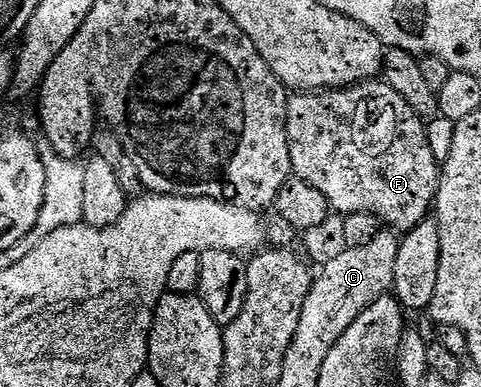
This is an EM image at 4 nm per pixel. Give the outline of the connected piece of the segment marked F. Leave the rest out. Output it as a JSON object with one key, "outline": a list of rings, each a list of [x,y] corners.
{"outline":[[[383,81],[358,83],[355,87],[330,87],[328,91],[303,91],[290,94],[287,105],[287,141],[291,149],[293,175],[307,181],[307,185],[315,185],[315,189],[319,189],[319,193],[327,197],[330,208],[334,212],[341,211],[342,216],[374,214],[375,217],[381,219],[386,228],[397,233],[409,232],[430,218],[435,207],[440,179],[440,164],[431,151],[431,145],[428,144],[426,124],[426,120],[419,118],[415,109],[411,109],[411,105],[407,105],[407,101],[403,101],[403,97],[399,97],[399,93],[395,93],[395,89],[391,89]]]}

